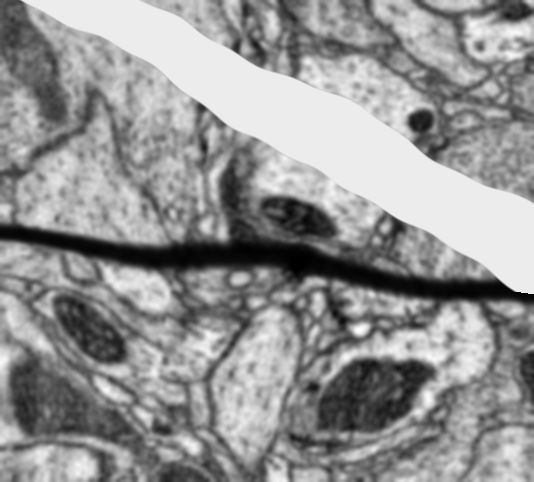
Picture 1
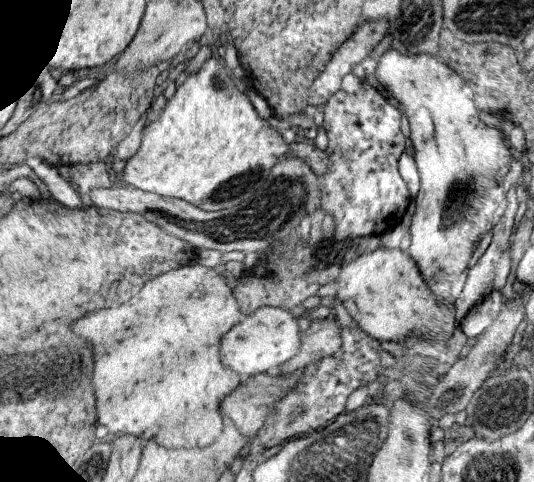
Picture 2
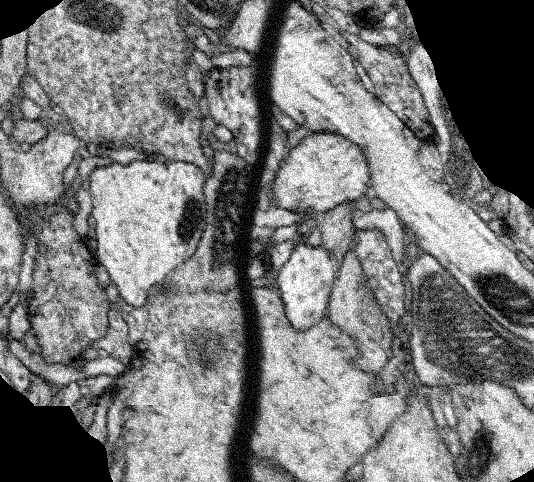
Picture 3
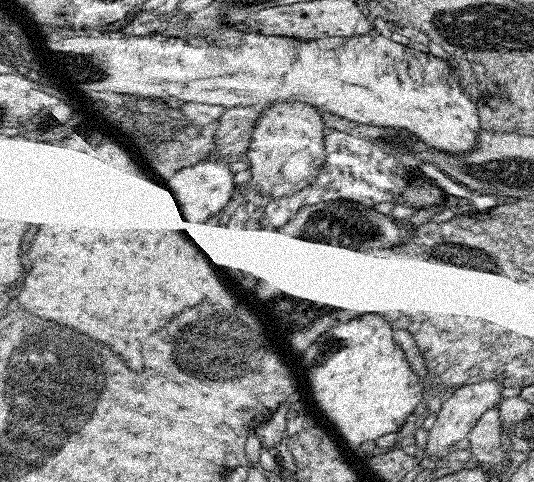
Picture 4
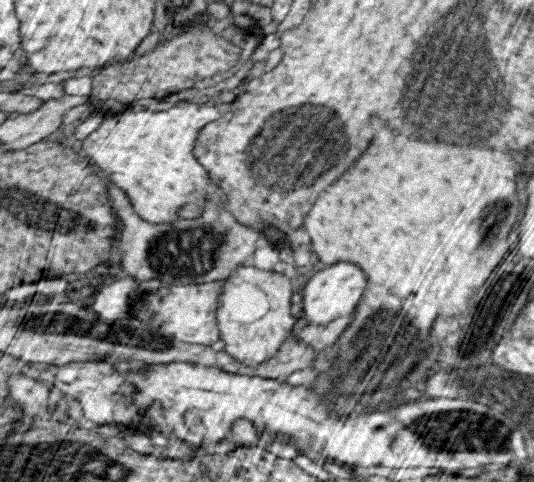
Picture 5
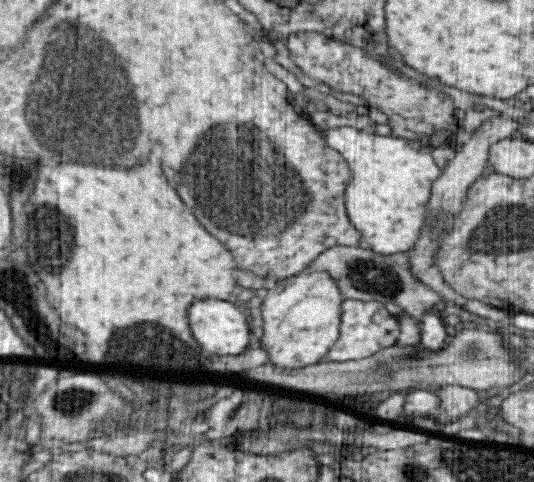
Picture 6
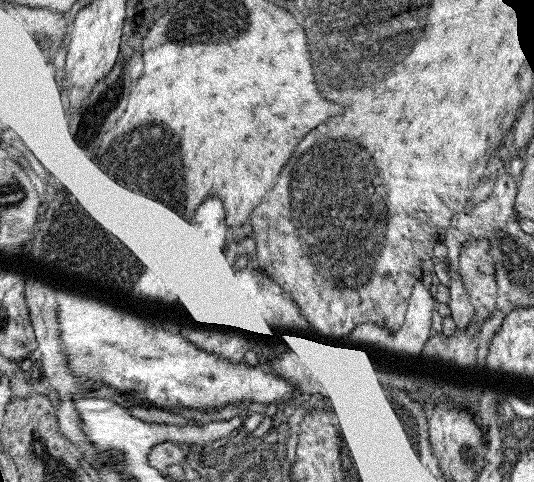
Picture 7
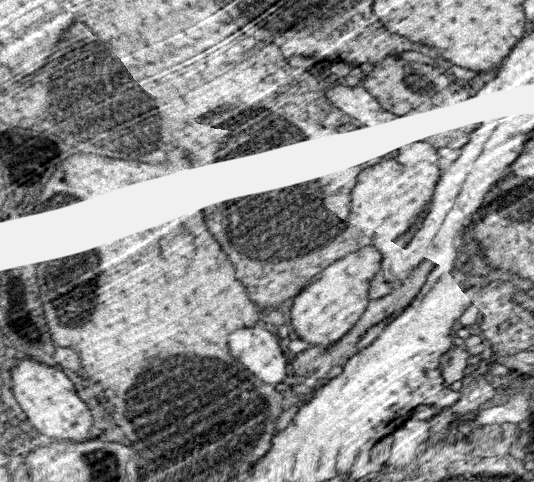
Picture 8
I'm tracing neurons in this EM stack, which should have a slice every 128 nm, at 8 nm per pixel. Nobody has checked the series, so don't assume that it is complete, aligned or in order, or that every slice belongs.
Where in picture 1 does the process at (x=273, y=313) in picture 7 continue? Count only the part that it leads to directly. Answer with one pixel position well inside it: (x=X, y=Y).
(x=250, y=392)

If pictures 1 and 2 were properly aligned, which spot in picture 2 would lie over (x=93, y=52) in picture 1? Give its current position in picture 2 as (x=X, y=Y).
(x=20, y=324)

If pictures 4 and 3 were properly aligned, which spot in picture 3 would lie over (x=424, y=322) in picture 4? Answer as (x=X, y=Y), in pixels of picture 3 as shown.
(x=152, y=132)

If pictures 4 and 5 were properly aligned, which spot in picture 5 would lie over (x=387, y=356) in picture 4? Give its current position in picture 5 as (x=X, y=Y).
(x=133, y=171)

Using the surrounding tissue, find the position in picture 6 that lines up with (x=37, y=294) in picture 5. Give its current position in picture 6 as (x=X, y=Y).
(x=498, y=322)

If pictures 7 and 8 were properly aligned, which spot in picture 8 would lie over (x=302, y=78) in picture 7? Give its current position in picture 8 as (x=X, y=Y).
(x=130, y=164)

